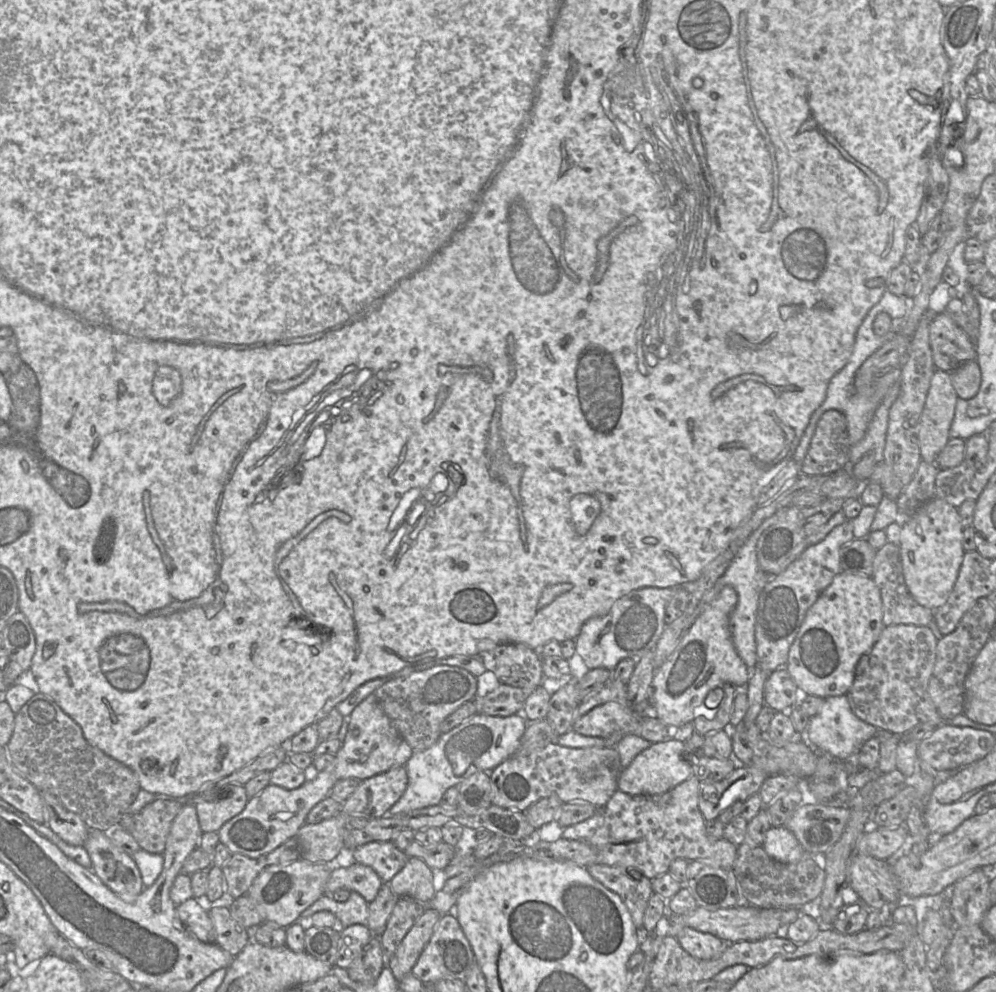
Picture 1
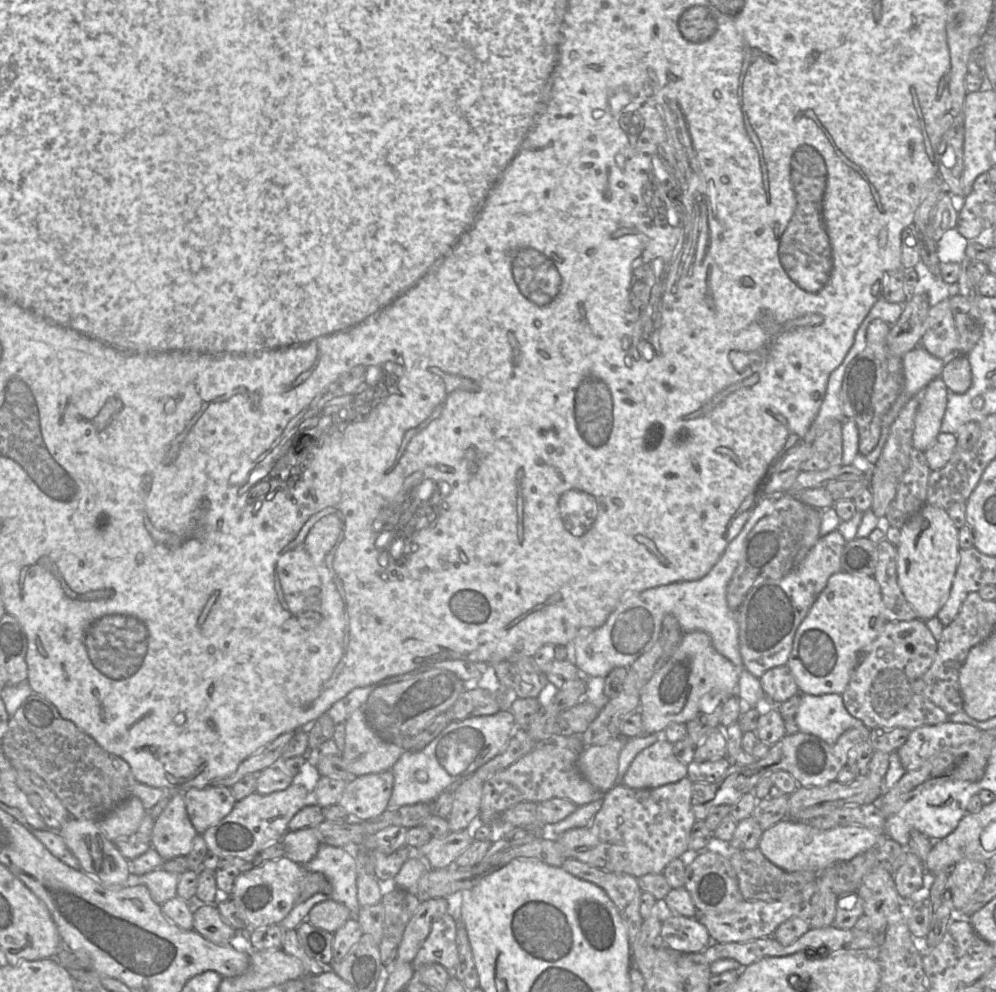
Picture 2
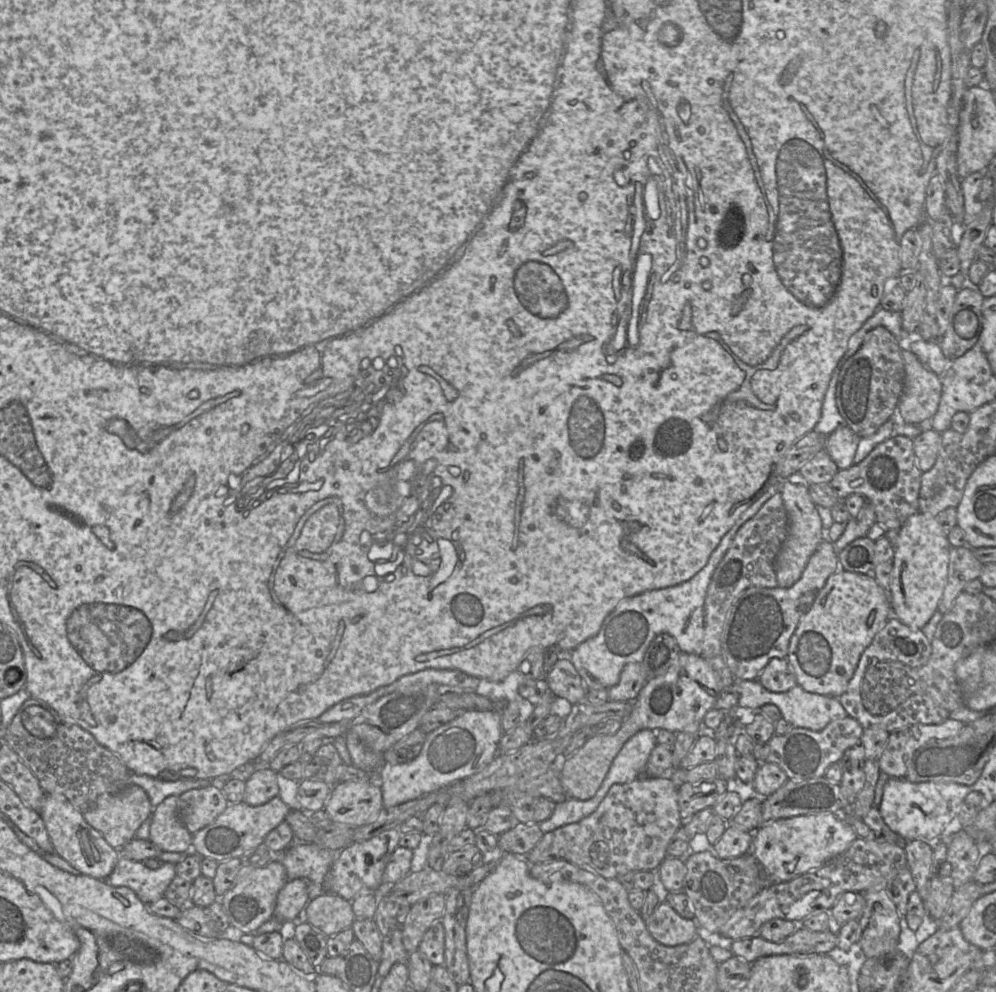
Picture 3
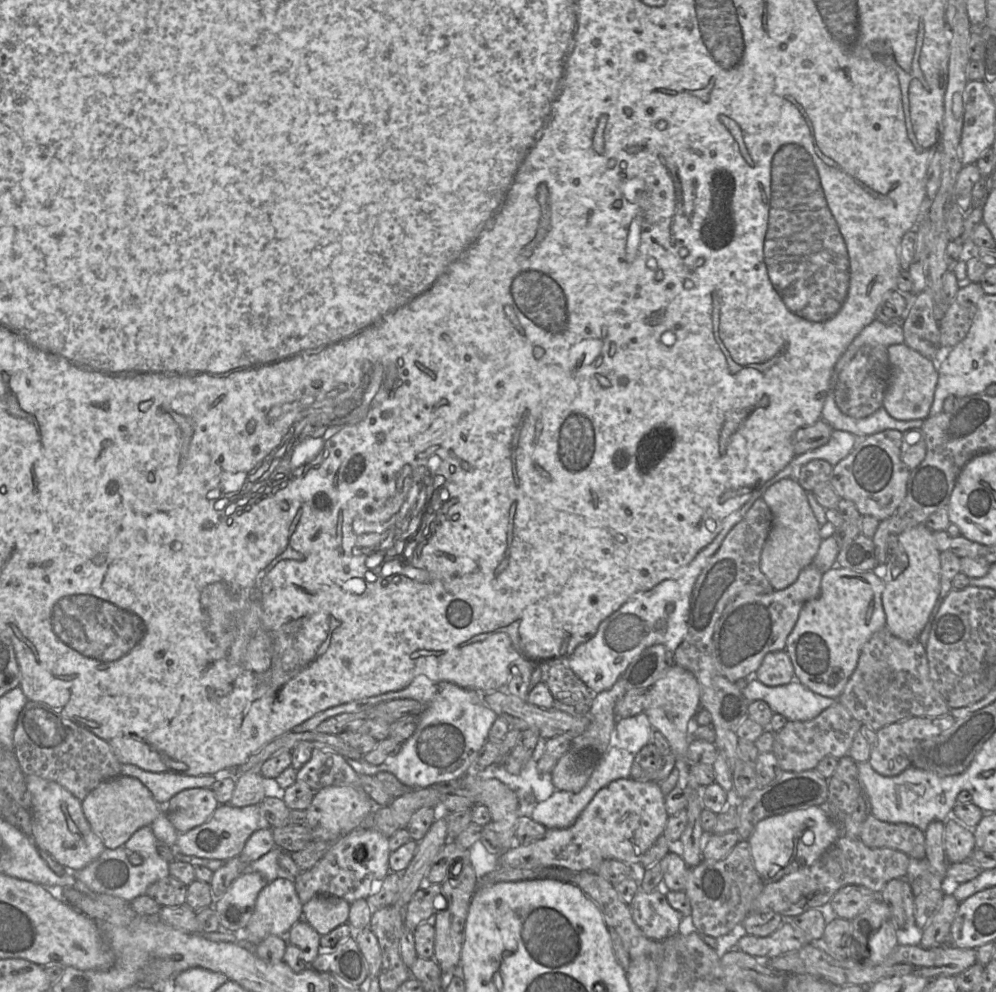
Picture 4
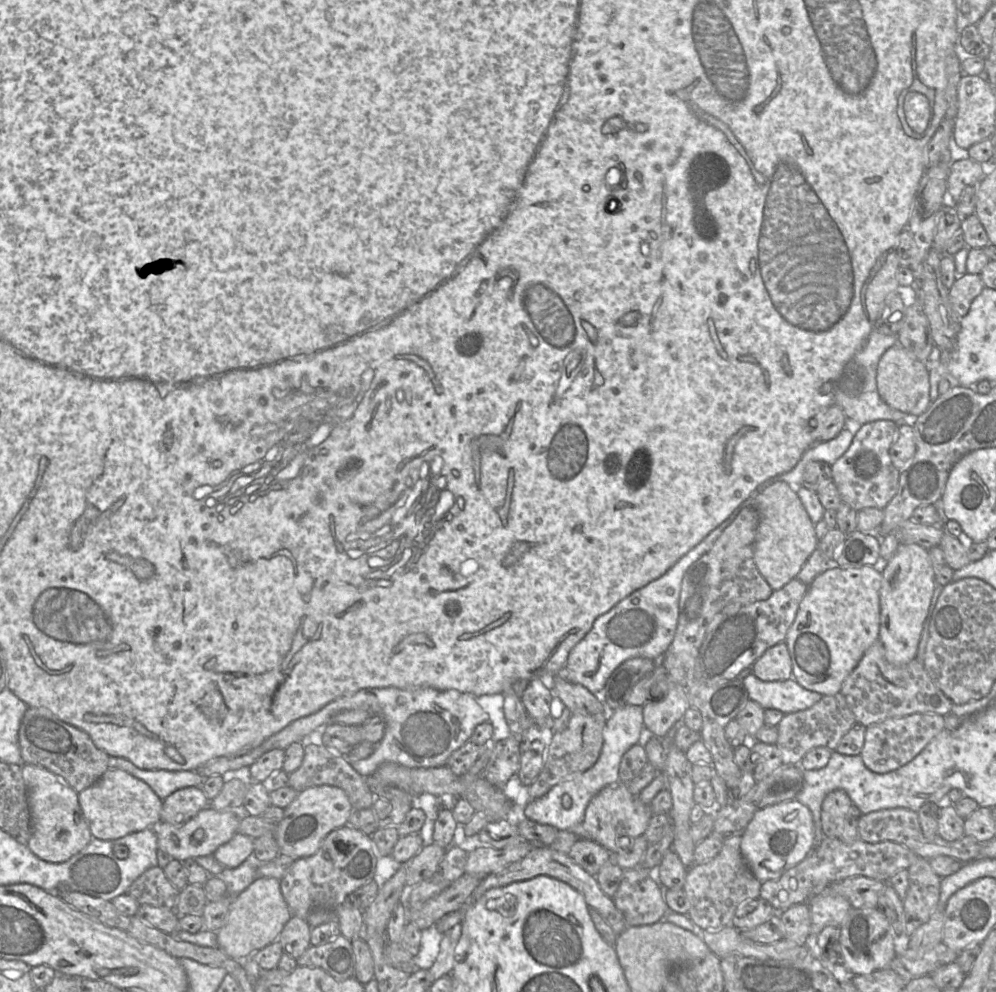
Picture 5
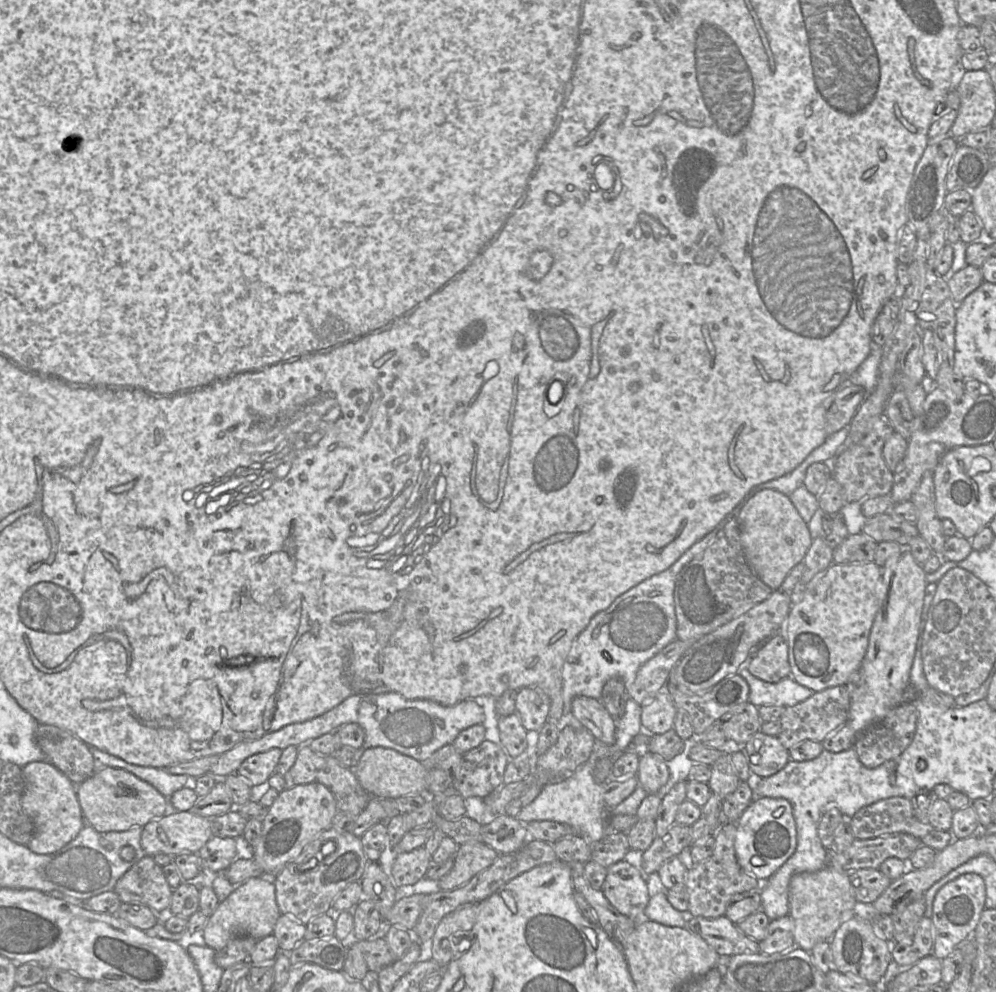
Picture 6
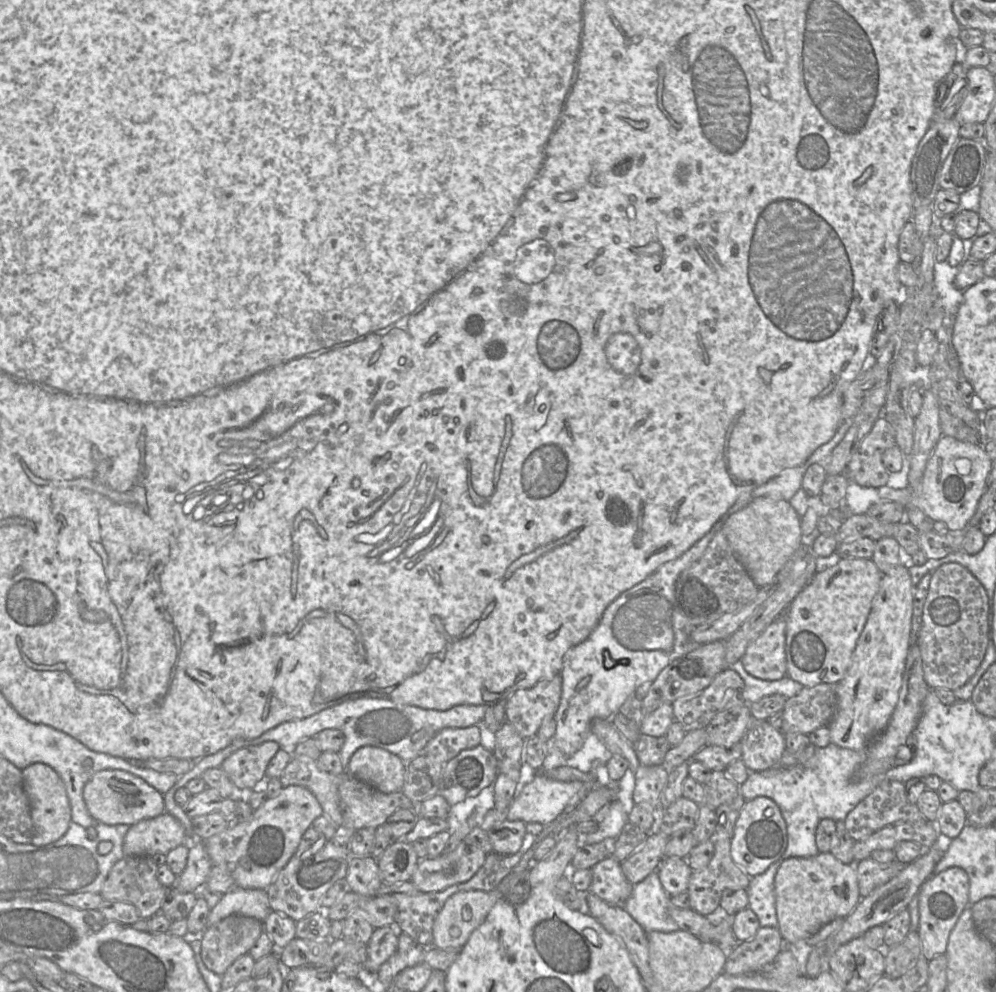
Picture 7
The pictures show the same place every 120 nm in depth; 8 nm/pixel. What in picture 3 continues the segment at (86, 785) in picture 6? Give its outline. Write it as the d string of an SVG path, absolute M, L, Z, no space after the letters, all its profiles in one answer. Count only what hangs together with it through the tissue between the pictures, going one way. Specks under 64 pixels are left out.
M132 784L117 793L100 795L95 803L83 813L83 816L93 828L102 834L109 845L120 850L135 838L138 828L152 813L153 806L146 791Z

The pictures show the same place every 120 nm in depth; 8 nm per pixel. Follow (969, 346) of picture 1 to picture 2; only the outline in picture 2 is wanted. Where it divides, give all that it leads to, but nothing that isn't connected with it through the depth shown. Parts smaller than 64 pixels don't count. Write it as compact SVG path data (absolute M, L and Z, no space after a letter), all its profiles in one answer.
M949 299L930 306L921 346L946 364L955 356L967 356L958 353L958 345L959 337Z

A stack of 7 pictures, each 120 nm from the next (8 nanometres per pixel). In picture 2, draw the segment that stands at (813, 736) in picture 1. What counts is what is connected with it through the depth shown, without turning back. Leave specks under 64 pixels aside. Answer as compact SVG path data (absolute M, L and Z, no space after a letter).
M802 694L794 717L801 732L834 744L848 729L865 726L844 706L841 694Z

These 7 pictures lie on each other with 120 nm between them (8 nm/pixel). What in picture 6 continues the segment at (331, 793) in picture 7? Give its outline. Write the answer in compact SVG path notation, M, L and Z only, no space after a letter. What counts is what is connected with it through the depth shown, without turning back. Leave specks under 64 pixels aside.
M308 744L298 749L298 755L292 768L283 776L285 787L293 788L297 785L321 783L334 795L338 812L358 816L367 807L371 795L361 786L355 773L343 767L333 756L326 756L313 752Z

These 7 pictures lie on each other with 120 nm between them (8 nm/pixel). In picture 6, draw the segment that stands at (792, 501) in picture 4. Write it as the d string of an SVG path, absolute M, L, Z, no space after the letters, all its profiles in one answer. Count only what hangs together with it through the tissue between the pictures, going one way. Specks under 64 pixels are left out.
M760 489L737 515L742 550L751 570L773 591L778 590L789 572L803 559L812 545L808 524L789 496L774 489Z

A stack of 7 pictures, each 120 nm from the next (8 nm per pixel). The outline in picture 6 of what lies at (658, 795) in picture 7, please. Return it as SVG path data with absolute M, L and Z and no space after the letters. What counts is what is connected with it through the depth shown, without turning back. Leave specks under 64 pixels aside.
M649 751L640 757L636 777L639 786L648 794L662 794L666 790L666 784L670 778L666 762L659 755Z

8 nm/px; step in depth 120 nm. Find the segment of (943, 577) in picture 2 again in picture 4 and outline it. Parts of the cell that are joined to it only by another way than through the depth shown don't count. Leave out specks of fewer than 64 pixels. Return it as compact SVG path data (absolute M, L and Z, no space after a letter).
M925 525L912 527L898 535L895 552L889 555L884 576L882 603L886 627L896 637L913 641L919 638L939 597L941 583L940 551L933 531Z

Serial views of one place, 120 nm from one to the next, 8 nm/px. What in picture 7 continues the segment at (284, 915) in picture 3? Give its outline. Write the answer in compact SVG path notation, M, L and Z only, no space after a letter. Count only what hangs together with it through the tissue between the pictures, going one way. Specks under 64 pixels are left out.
M234 887L222 895L219 902L211 909L206 927L235 914L264 922L271 911L266 890Z

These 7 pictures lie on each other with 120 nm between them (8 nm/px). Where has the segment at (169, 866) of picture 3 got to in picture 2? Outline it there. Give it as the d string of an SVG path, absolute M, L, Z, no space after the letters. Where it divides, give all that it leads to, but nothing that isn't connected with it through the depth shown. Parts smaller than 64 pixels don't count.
M156 869L144 875L129 874L125 887L144 885L154 902L159 905L177 896L177 885L181 874Z

